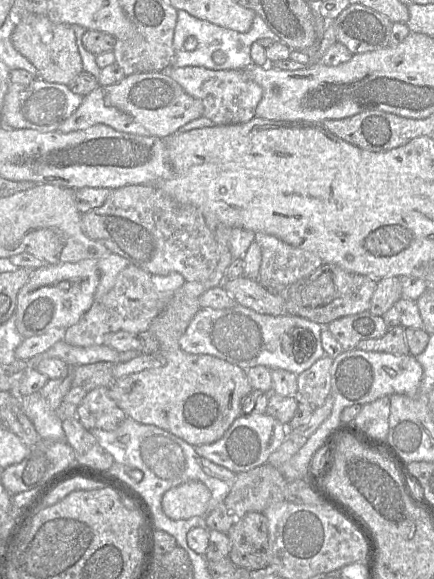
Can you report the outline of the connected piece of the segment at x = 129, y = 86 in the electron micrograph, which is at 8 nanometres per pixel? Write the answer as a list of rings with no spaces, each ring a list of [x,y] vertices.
[[[137,73],[126,76],[117,84],[98,85],[84,97],[78,109],[59,126],[58,131],[69,133],[104,124],[120,132],[167,139],[188,122],[203,116],[203,111],[202,102],[188,95],[166,73]]]

